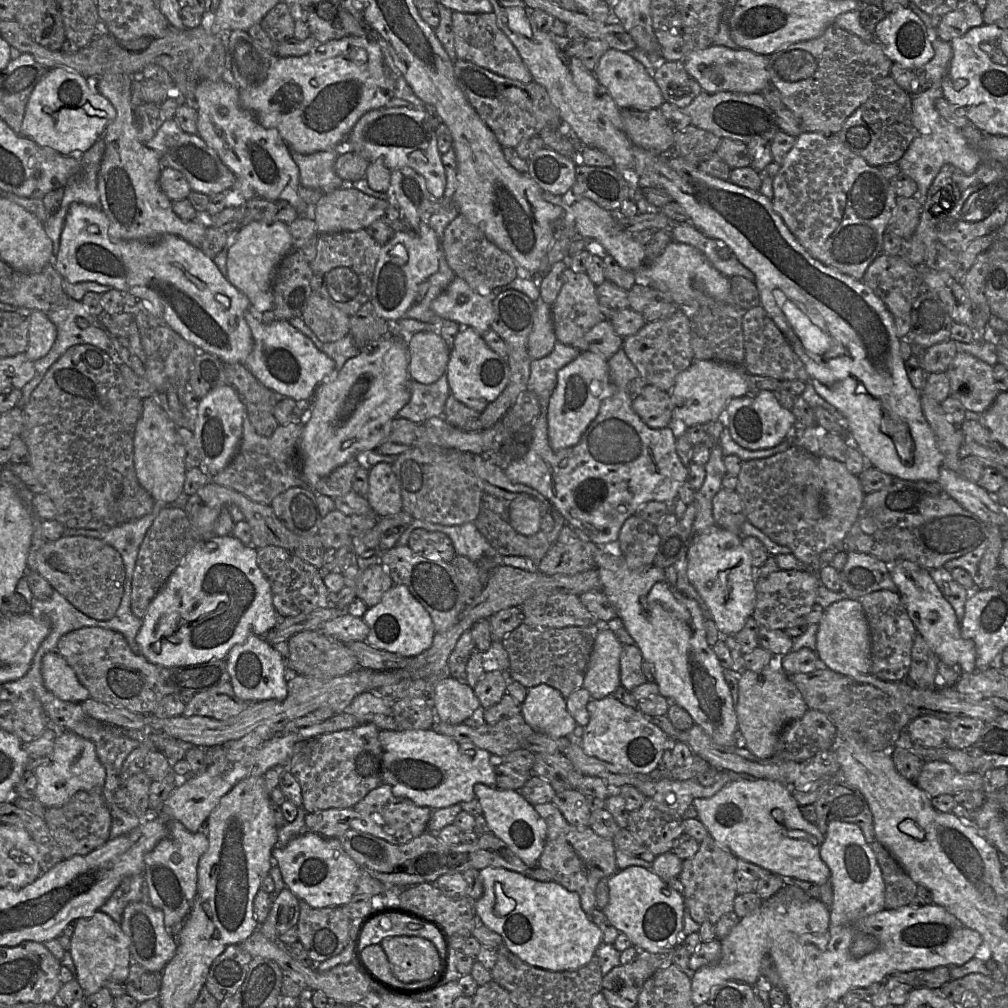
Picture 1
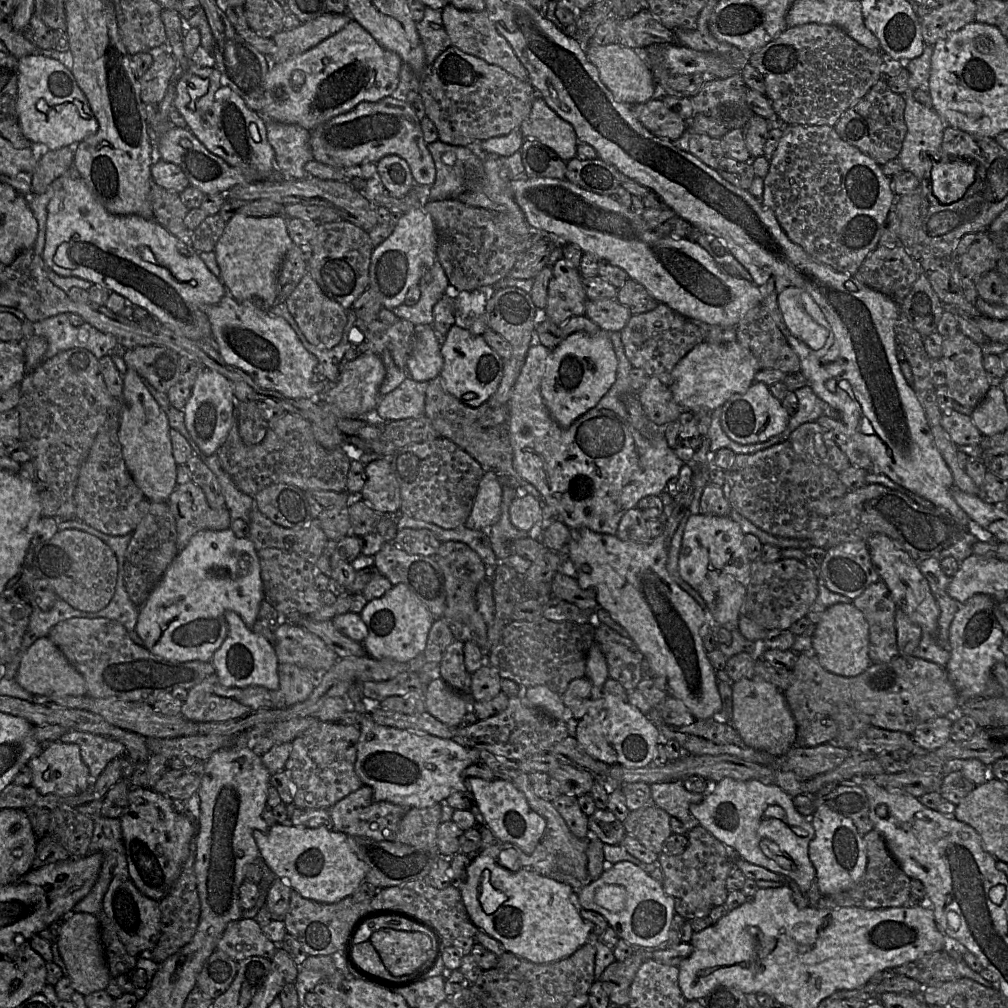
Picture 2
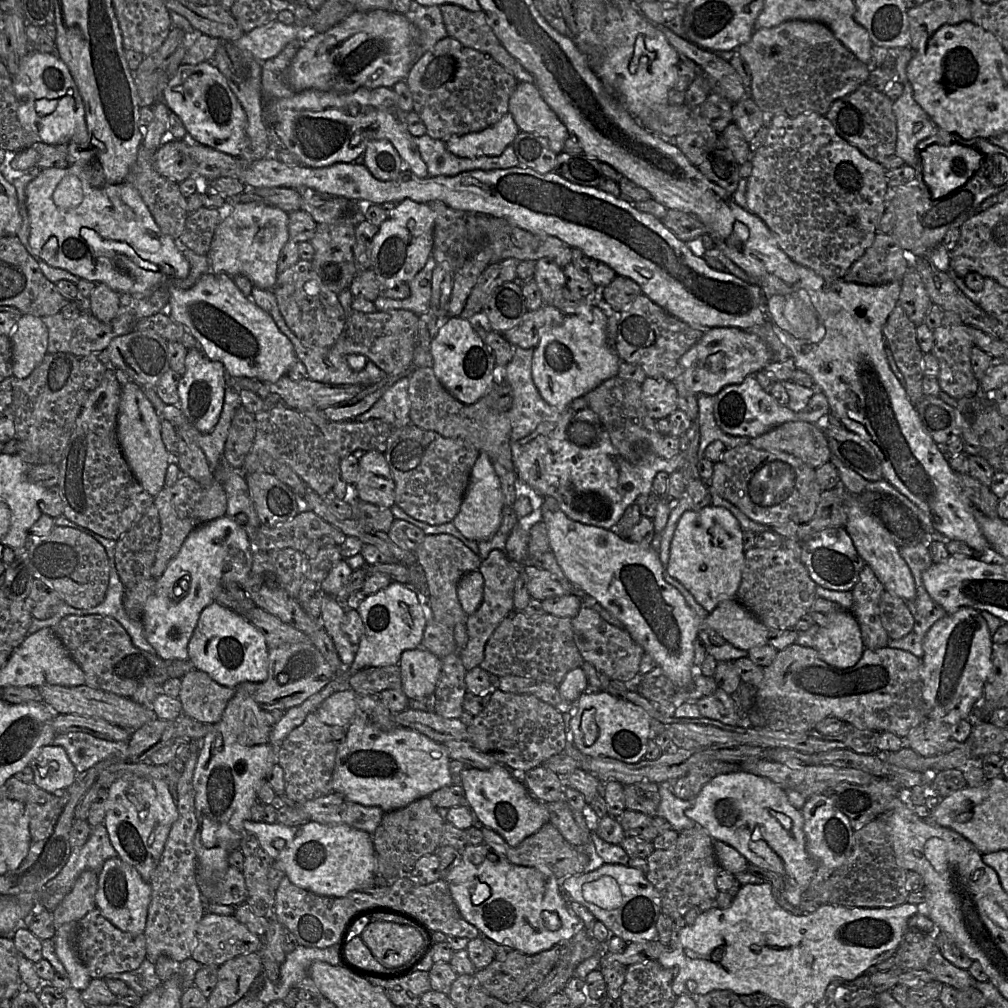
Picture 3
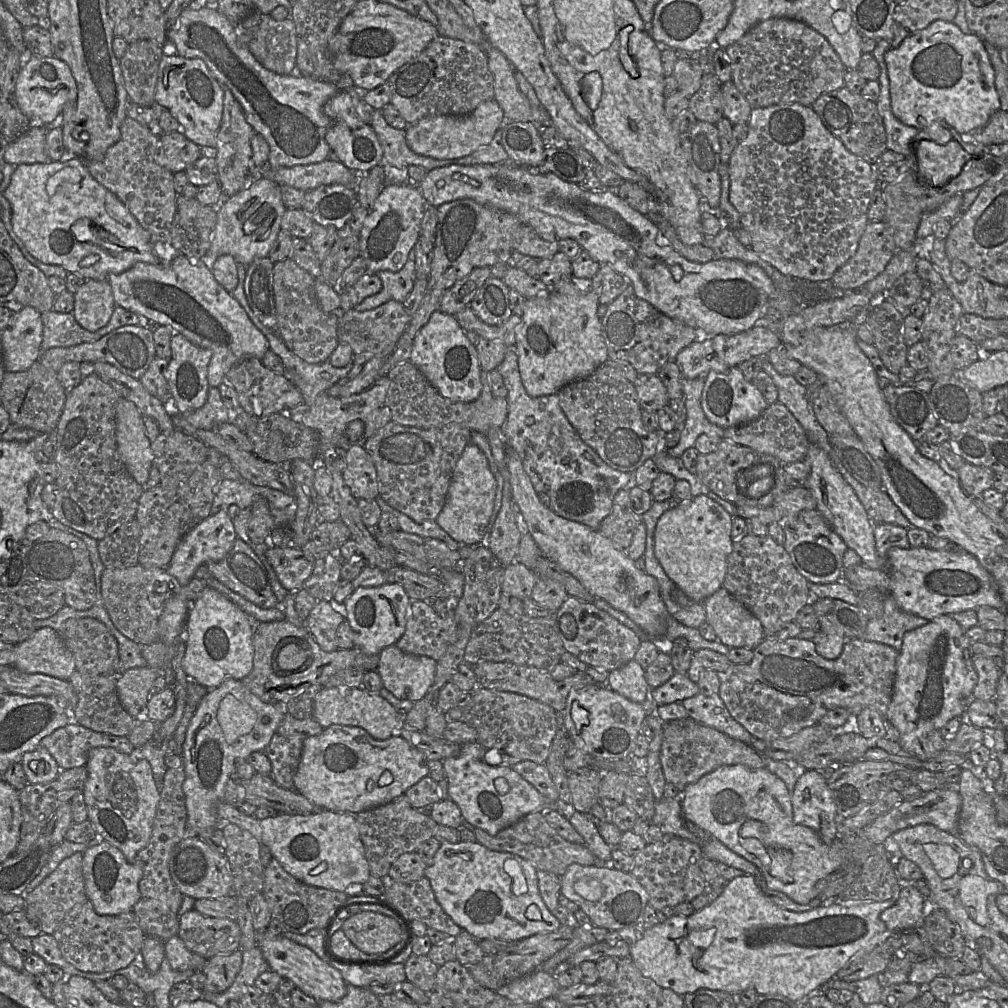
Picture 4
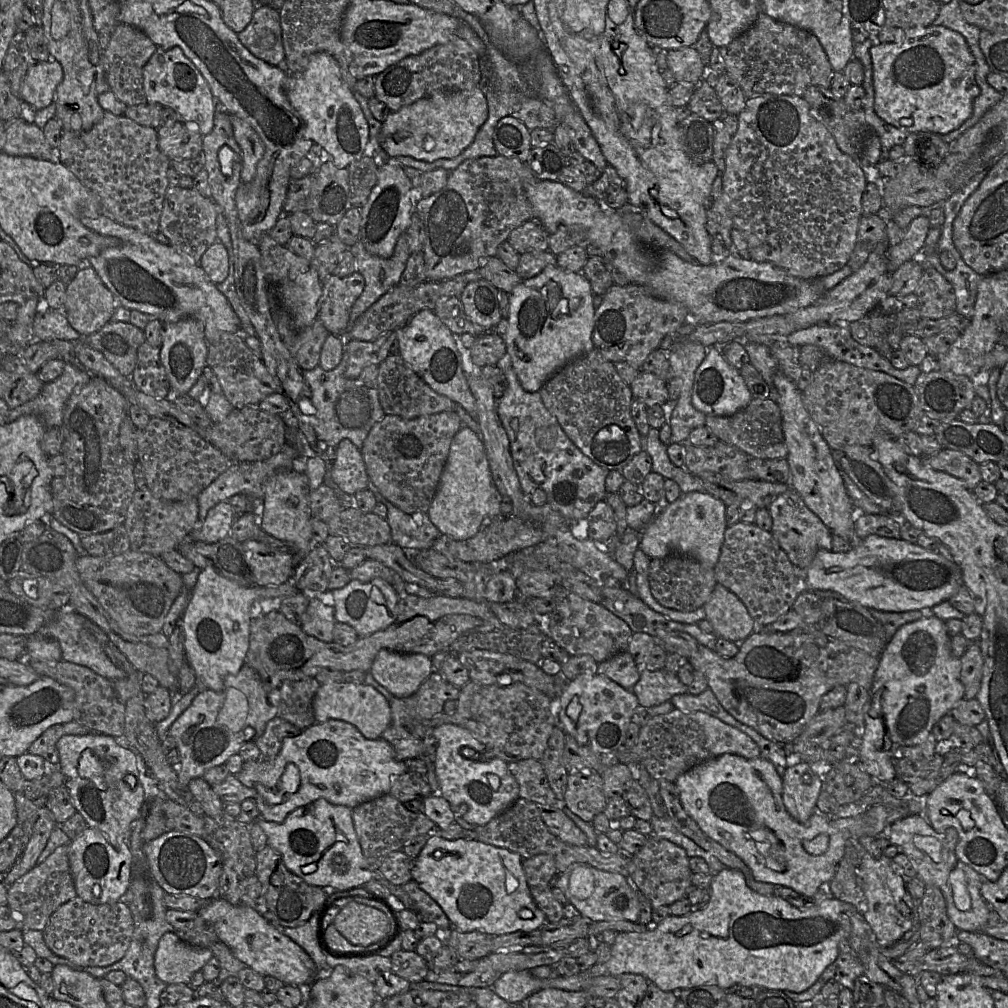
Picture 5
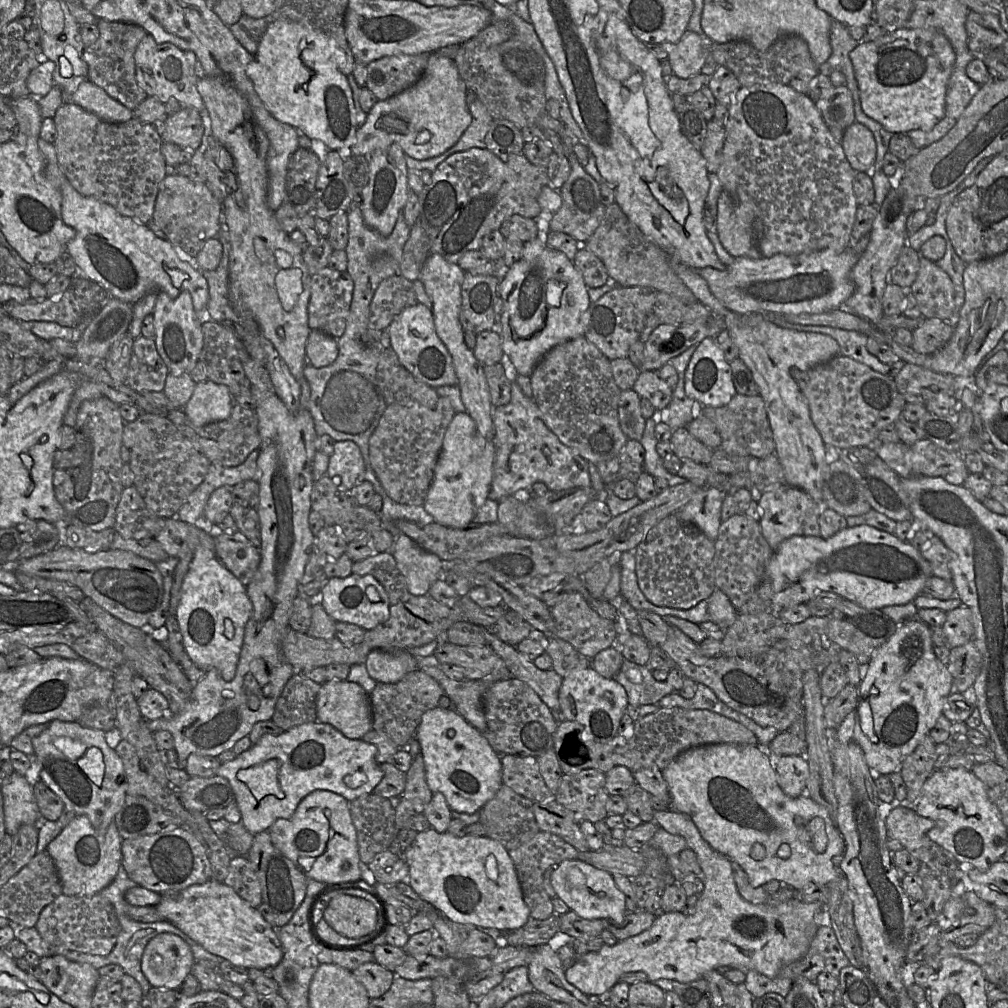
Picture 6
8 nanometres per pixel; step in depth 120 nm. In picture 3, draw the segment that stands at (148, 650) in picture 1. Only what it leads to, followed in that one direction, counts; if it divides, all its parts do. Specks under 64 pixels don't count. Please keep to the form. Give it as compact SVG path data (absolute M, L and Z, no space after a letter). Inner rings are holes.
M227 515L198 526L188 535L177 555L163 574L156 579L155 589L144 608L144 633L158 657L166 661L188 660L188 645L201 612L205 607L216 602L218 591L225 591L223 582L242 585L246 581L252 568L254 550L243 527Z

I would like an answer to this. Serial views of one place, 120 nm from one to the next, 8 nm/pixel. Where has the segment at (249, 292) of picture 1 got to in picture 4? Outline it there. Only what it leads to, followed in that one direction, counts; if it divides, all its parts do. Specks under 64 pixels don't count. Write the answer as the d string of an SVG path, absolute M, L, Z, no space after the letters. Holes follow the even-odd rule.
M266 174L257 176L253 183L236 195L227 198L218 209L210 248L200 260L211 268L214 260L221 255L231 255L236 261L248 265L258 258L267 257L282 229L282 218L286 212L280 186Z

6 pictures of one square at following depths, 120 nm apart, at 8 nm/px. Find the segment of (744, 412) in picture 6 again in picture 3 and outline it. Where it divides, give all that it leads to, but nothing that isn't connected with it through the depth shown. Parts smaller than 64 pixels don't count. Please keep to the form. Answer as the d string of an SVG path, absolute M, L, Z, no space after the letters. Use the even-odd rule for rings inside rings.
M790 421L752 438L749 444L768 451L789 453L813 468L830 462L832 453L825 431L820 425Z

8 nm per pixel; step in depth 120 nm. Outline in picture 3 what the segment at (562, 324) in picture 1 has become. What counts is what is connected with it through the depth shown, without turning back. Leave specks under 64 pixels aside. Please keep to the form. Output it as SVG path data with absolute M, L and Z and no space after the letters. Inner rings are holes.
M540 258L536 261L532 280L538 285L543 305L552 305L556 293L566 285L563 269L548 258Z

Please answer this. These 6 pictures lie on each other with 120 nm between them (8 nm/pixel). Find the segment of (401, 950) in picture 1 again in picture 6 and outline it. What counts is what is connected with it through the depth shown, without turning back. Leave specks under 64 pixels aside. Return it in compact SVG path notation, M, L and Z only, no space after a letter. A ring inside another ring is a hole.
M345 894L334 895L323 916L335 931L353 939L353 945L372 942L384 924L380 907L375 907L365 899Z

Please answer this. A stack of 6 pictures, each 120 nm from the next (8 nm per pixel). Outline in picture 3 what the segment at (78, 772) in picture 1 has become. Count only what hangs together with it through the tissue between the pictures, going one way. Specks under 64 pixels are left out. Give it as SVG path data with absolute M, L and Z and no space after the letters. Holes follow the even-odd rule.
M47 745L28 765L33 771L33 783L50 793L60 793L73 784L77 771L64 748Z

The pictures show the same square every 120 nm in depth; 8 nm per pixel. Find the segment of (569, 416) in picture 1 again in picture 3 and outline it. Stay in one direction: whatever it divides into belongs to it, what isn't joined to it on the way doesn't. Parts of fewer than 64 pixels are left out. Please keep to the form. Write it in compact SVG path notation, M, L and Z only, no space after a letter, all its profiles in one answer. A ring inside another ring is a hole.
M598 306L591 312L565 315L562 324L547 330L533 349L532 379L543 400L550 406L566 409L576 398L618 375L619 358L609 345L607 314Z

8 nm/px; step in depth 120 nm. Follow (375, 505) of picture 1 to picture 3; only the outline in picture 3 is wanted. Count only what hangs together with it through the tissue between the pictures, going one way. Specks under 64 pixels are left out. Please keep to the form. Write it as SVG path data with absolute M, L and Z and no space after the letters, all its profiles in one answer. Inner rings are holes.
M365 451L359 460L356 496L381 508L395 505L395 482L383 453Z

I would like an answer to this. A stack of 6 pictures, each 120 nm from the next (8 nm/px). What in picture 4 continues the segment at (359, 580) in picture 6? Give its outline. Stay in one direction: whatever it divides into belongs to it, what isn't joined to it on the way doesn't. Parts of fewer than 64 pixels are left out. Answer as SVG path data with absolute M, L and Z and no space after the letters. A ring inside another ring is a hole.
M400 584L356 588L343 602L344 618L355 632L355 647L366 654L379 655L383 649L395 645L405 632L411 602Z

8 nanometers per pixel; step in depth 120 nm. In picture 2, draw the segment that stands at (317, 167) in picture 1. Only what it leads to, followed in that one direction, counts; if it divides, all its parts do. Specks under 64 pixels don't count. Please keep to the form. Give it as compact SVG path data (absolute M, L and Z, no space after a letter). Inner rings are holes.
M266 120L267 138L275 151L276 169L285 179L313 177L305 170L307 162L314 160L310 146L310 131L296 125Z

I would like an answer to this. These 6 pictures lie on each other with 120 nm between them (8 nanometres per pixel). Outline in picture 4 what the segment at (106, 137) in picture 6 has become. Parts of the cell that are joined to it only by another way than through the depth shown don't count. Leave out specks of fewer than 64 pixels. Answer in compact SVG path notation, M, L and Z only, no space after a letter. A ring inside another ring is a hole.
M127 116L121 125L120 139L107 150L103 159L83 162L91 176L121 200L153 243L171 244L178 193L173 173L157 163L158 135L155 127L142 125Z

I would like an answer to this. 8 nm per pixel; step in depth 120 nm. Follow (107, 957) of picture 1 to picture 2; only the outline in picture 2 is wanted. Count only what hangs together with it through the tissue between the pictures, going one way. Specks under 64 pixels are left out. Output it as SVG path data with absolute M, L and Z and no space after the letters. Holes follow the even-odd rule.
M73 911L64 916L67 916L67 920L62 926L57 944L72 987L75 992L84 996L99 990L105 990L112 977L101 959L97 917L89 913Z

